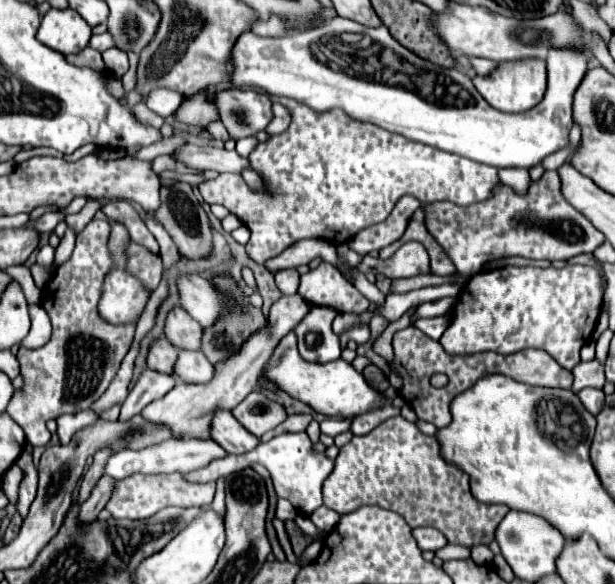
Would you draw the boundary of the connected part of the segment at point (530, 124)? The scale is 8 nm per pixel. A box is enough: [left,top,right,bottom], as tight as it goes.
[229,16,587,168]

